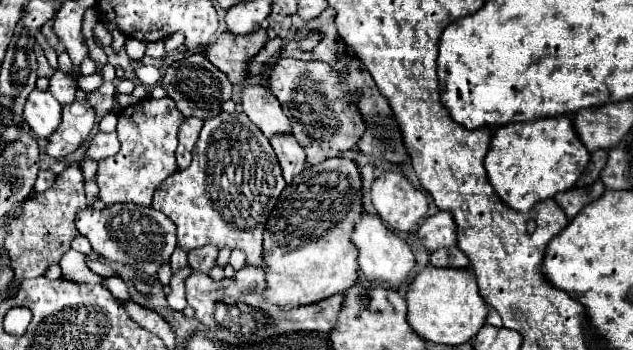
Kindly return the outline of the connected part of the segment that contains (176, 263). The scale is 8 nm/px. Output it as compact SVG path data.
M177 247L177 249L175 249L175 253L173 253L173 259L169 261L169 265L171 265L173 273L177 273L177 271L179 271L179 269L183 269L183 267L189 267L187 253L185 253L185 251L181 251L181 249Z

